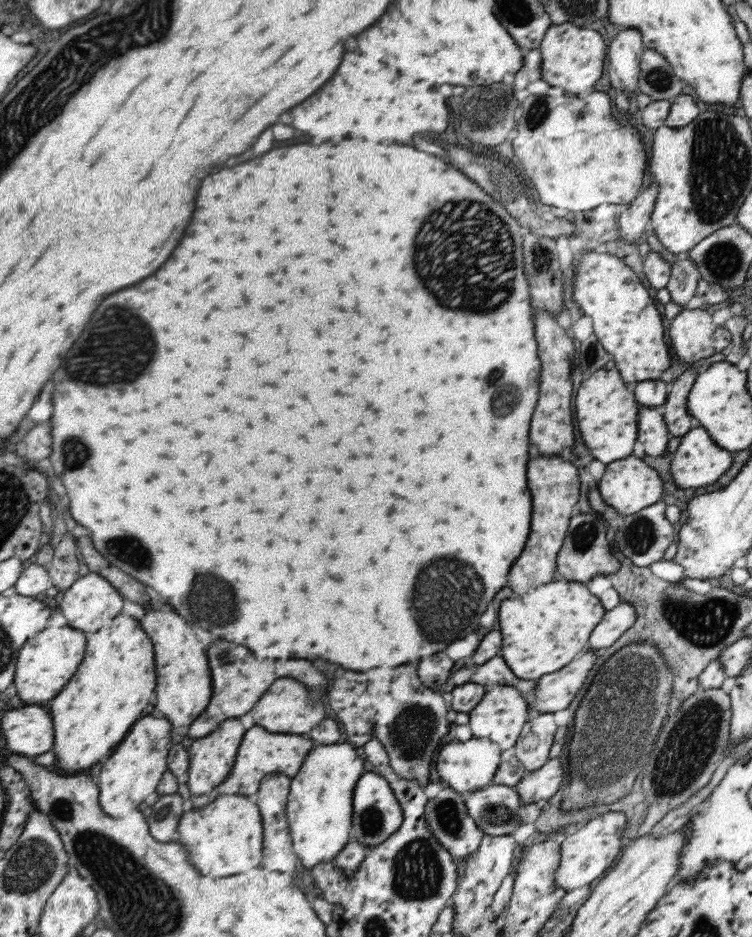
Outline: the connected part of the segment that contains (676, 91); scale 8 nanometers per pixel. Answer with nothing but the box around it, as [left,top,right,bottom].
[638,49,686,101]

